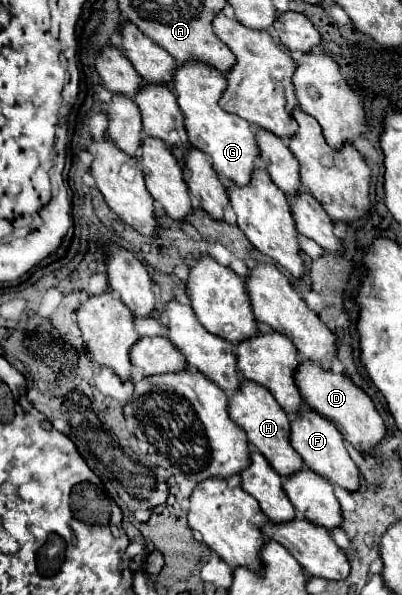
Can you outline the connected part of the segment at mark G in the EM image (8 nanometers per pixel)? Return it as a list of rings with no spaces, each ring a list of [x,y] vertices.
[[[183,63],[175,71],[171,85],[183,111],[191,145],[211,157],[211,165],[221,181],[233,185],[249,185],[259,157],[259,147],[255,141],[257,129],[249,121],[241,121],[241,117],[235,117],[219,107],[219,99],[227,89],[227,79],[223,79],[223,75],[209,65]]]

